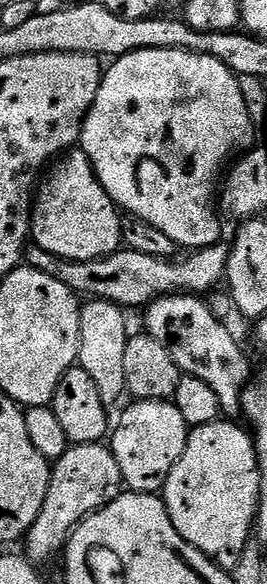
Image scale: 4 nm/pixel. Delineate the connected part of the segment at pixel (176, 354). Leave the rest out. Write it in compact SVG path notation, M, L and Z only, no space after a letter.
M176 293L174 295L161 295L154 303L148 303L142 312L143 323L146 334L153 337L153 341L159 342L161 346L169 353L169 357L173 357L173 361L179 367L183 375L192 375L197 377L197 381L201 381L205 385L209 385L209 389L213 389L213 393L219 402L219 410L224 416L235 417L241 411L241 400L243 397L243 388L248 386L251 373L251 367L247 361L247 355L239 348L237 340L231 336L231 331L224 320L214 315L212 309L204 300L197 295L189 295L186 293Z

